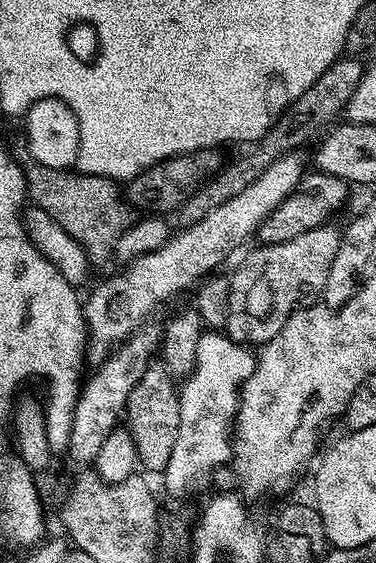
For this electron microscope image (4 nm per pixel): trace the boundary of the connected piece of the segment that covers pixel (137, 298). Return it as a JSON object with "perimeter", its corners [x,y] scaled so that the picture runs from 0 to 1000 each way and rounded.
{"perimeter":[[[803,268],[763,270],[737,281],[641,345],[588,359],[535,394],[468,410],[436,433],[404,448],[375,451],[335,471],[338,485],[316,483],[287,497],[274,497],[234,526],[221,540],[221,563],[231,568],[231,622],[226,639],[234,648],[271,647],[298,623],[327,611],[340,597],[367,588],[388,570],[388,561],[410,547],[423,547],[452,526],[564,488],[580,469],[593,469],[614,455],[622,440],[636,440],[665,419],[686,414],[699,389],[715,382],[795,332],[811,311]]]}

